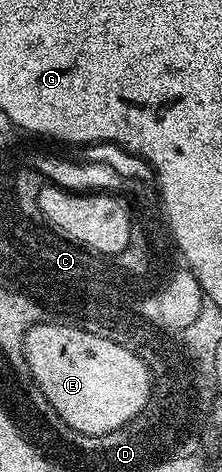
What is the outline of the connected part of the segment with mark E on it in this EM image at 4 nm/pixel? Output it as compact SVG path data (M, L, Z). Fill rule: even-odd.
M34 328L34 332L30 332L30 340L26 340L24 358L35 386L43 392L56 414L82 435L98 436L118 431L147 409L151 376L145 362L131 351L114 348L114 344L106 340L94 340L94 336L86 336L86 332L70 332L70 328Z

